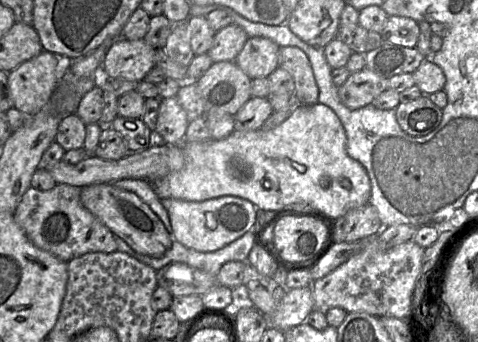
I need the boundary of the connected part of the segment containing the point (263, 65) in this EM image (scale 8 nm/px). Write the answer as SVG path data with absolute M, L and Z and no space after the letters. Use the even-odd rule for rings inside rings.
M249 37L235 62L250 79L268 77L279 66L279 47L265 37Z

